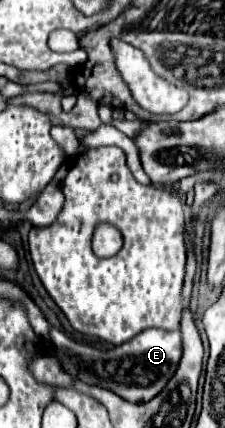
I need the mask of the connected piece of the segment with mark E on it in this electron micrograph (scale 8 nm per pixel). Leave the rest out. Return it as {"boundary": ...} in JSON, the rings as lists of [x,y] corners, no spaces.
{"boundary":[[[50,326],[50,340],[54,346],[56,358],[60,360],[62,368],[70,376],[74,376],[90,386],[108,388],[128,402],[152,400],[172,378],[174,370],[178,368],[180,356],[182,356],[182,340],[180,340],[178,330],[168,332],[168,330],[160,330],[160,328],[148,328],[148,330],[140,332],[138,336],[130,338],[128,342],[124,342],[116,348],[110,348],[110,350],[98,350],[98,348],[74,342],[72,338],[62,334],[54,326]]]}

